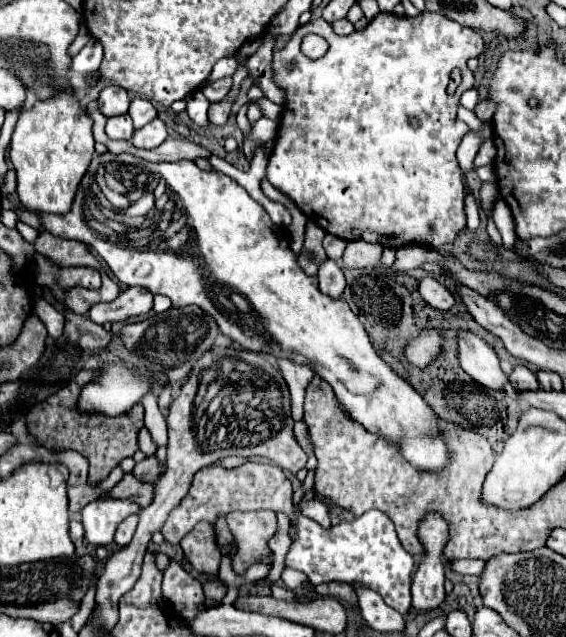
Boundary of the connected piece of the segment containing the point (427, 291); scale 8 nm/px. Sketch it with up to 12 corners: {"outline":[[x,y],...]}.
{"outline":[[424,278],[420,296],[438,310],[452,310],[456,294],[436,278]]}

